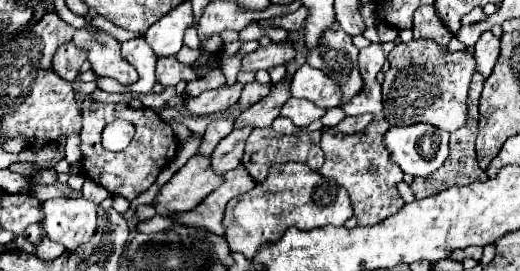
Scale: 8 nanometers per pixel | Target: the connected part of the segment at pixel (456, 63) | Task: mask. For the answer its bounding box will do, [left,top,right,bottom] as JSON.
[384,39,476,131]

